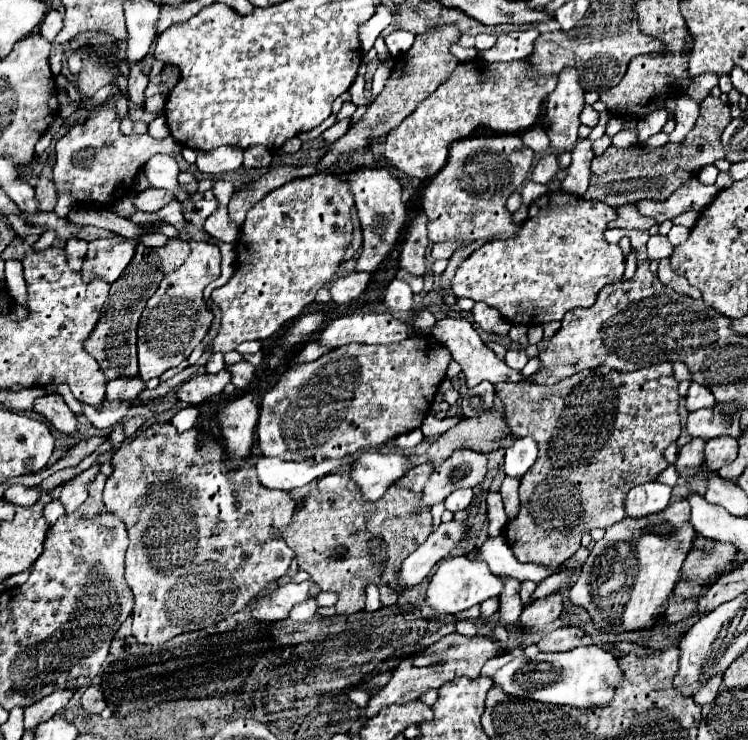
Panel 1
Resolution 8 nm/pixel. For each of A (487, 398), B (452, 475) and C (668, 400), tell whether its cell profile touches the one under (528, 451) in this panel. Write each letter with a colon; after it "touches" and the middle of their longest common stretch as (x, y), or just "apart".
A: apart
B: apart
C: touches (537, 452)

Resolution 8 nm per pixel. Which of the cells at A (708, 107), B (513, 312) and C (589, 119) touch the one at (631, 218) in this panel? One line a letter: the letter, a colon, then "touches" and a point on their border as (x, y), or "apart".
A: touches (626, 204)
B: touches (614, 219)
C: apart

